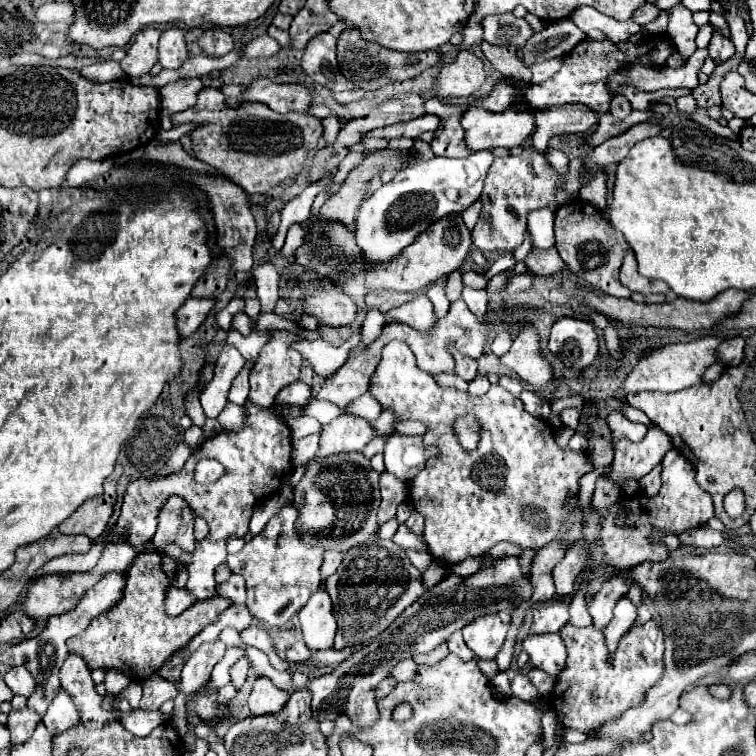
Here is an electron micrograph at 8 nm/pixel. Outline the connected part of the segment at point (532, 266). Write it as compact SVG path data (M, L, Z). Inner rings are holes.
M546 249L546 251L532 251L524 263L528 265L528 269L534 275L542 275L542 277L552 277L552 275L562 275L566 271L566 263L562 263L562 257L558 255L558 251Z

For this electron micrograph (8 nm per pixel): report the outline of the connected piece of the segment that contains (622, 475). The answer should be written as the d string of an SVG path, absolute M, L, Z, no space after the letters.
M650 425L646 437L640 443L632 443L628 439L616 443L610 471L602 477L622 487L626 479L640 479L650 473L670 449L670 437L658 425Z

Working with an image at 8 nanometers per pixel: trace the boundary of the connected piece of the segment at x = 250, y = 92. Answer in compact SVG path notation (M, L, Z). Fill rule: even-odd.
M258 79L246 87L242 101L226 99L230 107L238 107L238 103L244 103L244 101L266 103L278 113L308 113L308 109L314 103L314 97L312 97L312 91L302 83L278 85L278 83L272 83L270 79Z

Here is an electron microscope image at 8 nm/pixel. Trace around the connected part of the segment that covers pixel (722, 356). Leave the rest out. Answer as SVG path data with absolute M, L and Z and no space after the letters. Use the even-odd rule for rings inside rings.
M732 337L732 339L726 339L720 347L718 347L718 361L726 367L730 365L740 365L744 361L744 355L742 355L742 349L744 349L744 339L742 337Z

